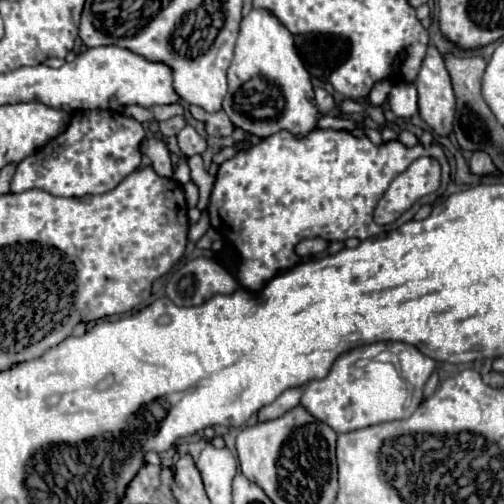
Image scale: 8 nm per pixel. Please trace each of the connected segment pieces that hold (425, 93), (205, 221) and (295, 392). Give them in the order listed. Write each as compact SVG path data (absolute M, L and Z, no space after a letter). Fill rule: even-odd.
M428 44L422 70L416 78L418 90L418 110L422 120L440 136L452 132L456 98L450 84L450 74L436 46Z
M206 211L202 212L199 221L191 225L188 232L188 240L192 243L196 243L210 228L210 220Z
M288 388L286 392L282 392L272 404L260 408L258 412L258 420L264 422L264 420L274 420L274 418L280 418L284 412L292 410L294 406L300 404L300 396L302 396L304 388Z

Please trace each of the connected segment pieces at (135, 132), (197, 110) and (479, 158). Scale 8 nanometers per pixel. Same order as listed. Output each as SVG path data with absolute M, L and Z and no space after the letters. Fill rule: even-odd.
M112 110L76 112L70 120L70 126L60 136L18 164L16 174L10 180L10 190L26 192L30 188L38 188L52 196L86 196L110 192L140 166L142 138L144 128L134 118Z
M190 106L188 110L190 110L192 118L204 122L204 130L206 130L208 136L220 136L220 138L224 138L224 136L230 136L234 132L234 128L236 128L228 120L228 114L224 110L218 110L218 112L212 112L212 114L206 112L206 110L202 110L200 106Z
M476 150L470 158L470 172L476 176L488 176L488 174L500 174L498 168L492 164L492 158L486 152Z

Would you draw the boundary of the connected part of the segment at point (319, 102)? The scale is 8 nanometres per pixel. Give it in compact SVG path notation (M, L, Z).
M316 88L314 90L314 100L316 100L316 106L318 106L320 114L328 114L334 108L334 100L324 88Z

